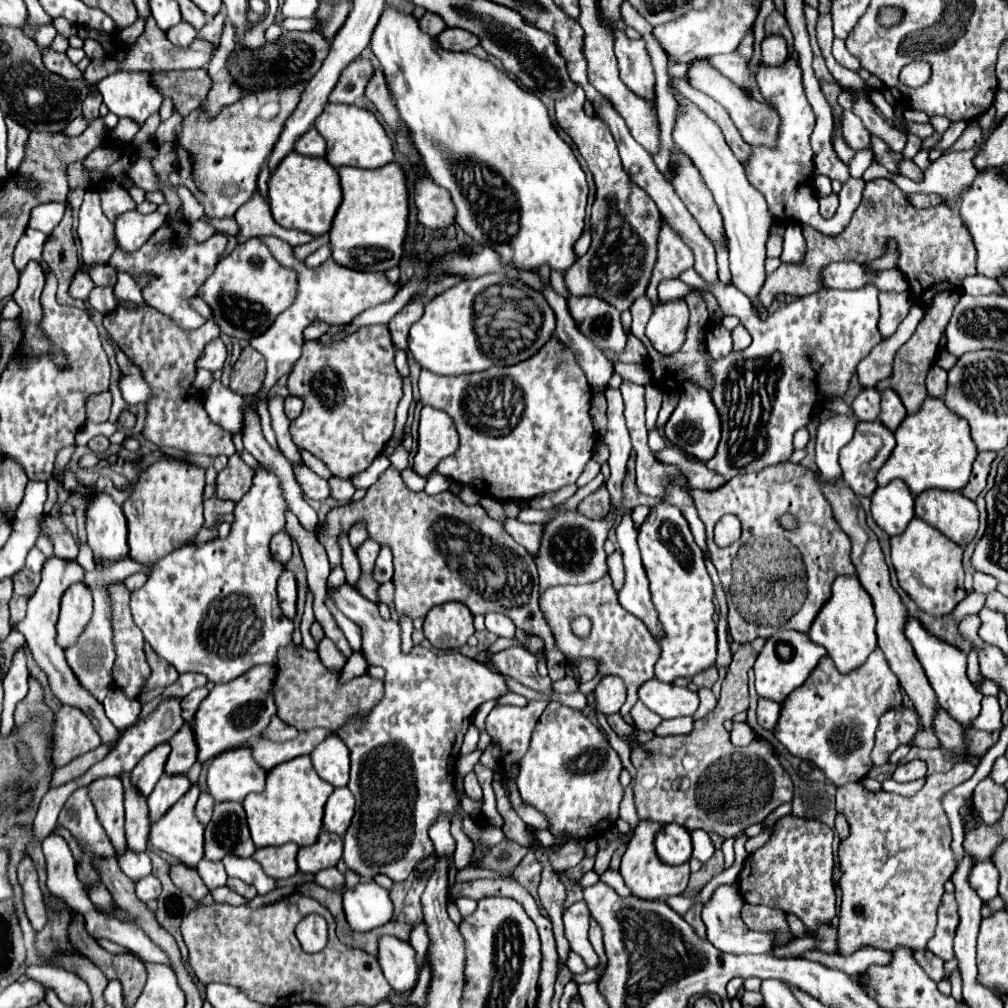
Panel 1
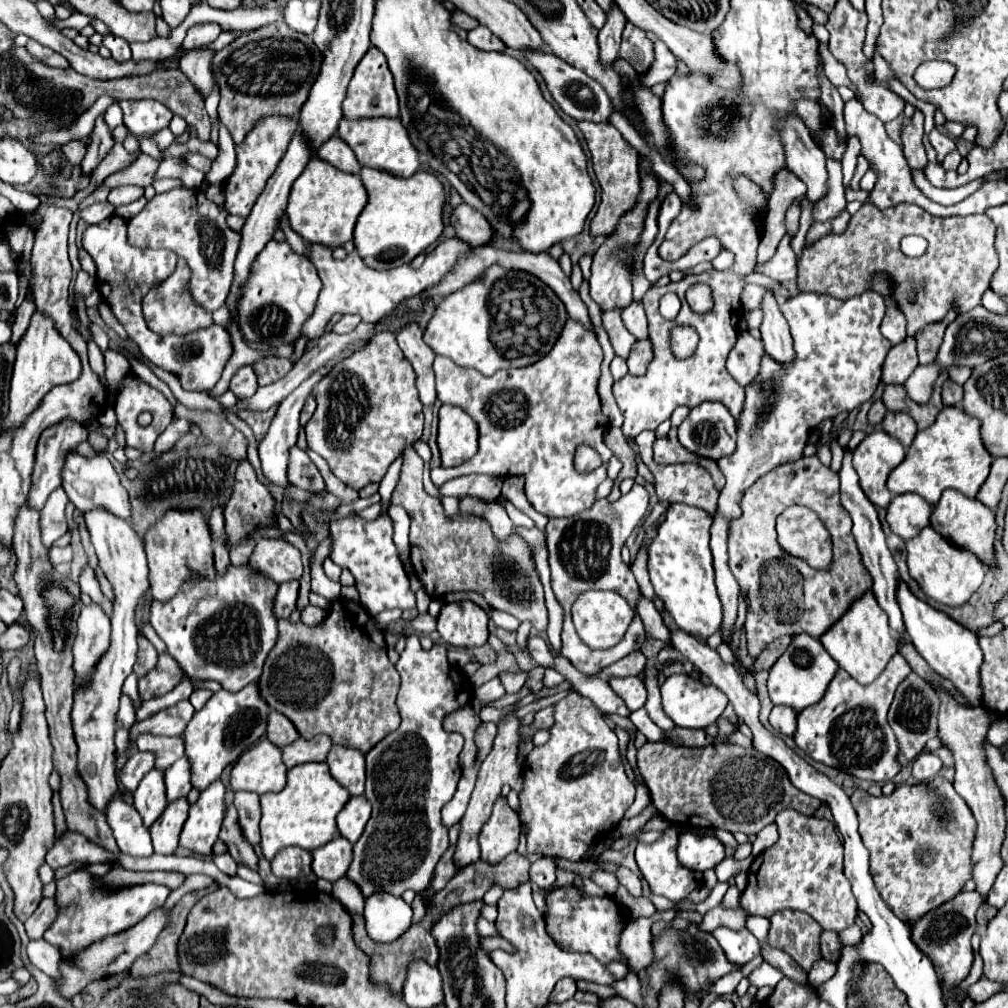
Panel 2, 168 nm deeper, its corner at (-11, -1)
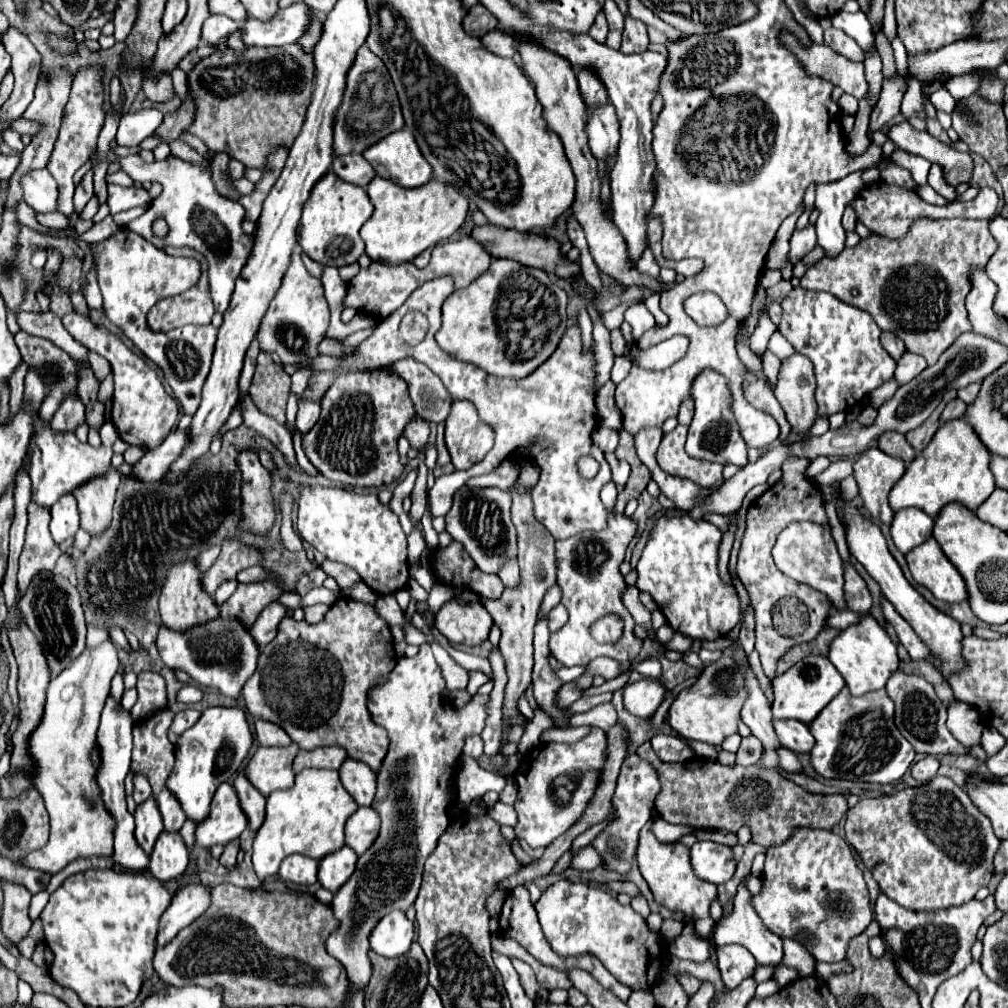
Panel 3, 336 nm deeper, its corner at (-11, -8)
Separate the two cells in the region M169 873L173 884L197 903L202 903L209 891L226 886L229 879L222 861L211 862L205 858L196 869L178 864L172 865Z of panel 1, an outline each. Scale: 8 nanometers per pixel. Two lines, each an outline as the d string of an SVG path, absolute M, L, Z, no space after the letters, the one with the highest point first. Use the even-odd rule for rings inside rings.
M202 858L195 870L197 870L200 879L204 881L204 885L209 891L227 885L229 877L222 861L211 862L211 860Z
M172 865L170 870L170 878L173 884L179 888L181 892L185 892L190 900L202 903L209 890L205 887L204 881L195 868L188 868L183 865Z

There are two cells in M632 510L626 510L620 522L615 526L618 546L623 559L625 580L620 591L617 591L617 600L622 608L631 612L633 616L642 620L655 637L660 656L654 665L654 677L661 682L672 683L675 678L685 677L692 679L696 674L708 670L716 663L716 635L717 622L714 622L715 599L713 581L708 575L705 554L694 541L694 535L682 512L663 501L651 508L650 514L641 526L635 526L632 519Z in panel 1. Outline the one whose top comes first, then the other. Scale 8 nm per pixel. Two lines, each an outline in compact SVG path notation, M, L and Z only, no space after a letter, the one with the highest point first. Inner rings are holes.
M663 501L651 508L644 523L638 527L637 541L649 581L651 601L663 630L662 637L655 638L660 656L653 668L654 677L665 683L672 683L678 677L691 680L717 662L715 592L704 564L705 554L694 541L682 512Z
M626 510L624 516L620 518L620 522L615 526L616 538L618 538L617 542L621 550L625 573L624 584L620 588L620 591L617 591L617 600L620 602L622 608L625 608L627 612L631 612L633 616L638 617L639 620L642 620L646 624L648 630L652 633L652 637L659 638L662 637L663 630L660 627L660 623L658 623L656 610L651 601L649 581L637 541L638 527L635 526L635 520L632 519L632 512L632 510Z

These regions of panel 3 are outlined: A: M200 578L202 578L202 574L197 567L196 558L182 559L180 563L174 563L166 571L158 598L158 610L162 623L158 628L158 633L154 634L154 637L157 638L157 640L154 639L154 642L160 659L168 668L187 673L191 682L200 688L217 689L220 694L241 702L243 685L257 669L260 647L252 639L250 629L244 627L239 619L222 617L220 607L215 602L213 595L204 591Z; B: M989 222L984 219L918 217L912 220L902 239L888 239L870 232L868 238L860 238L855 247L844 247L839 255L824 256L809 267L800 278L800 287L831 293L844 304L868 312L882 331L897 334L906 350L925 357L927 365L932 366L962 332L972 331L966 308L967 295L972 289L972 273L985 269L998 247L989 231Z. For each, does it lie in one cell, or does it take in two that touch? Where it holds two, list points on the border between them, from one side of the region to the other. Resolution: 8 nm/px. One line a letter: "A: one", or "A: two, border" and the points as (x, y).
A: two, border (220, 615), (180, 631), (172, 629), (162, 622)
B: one

